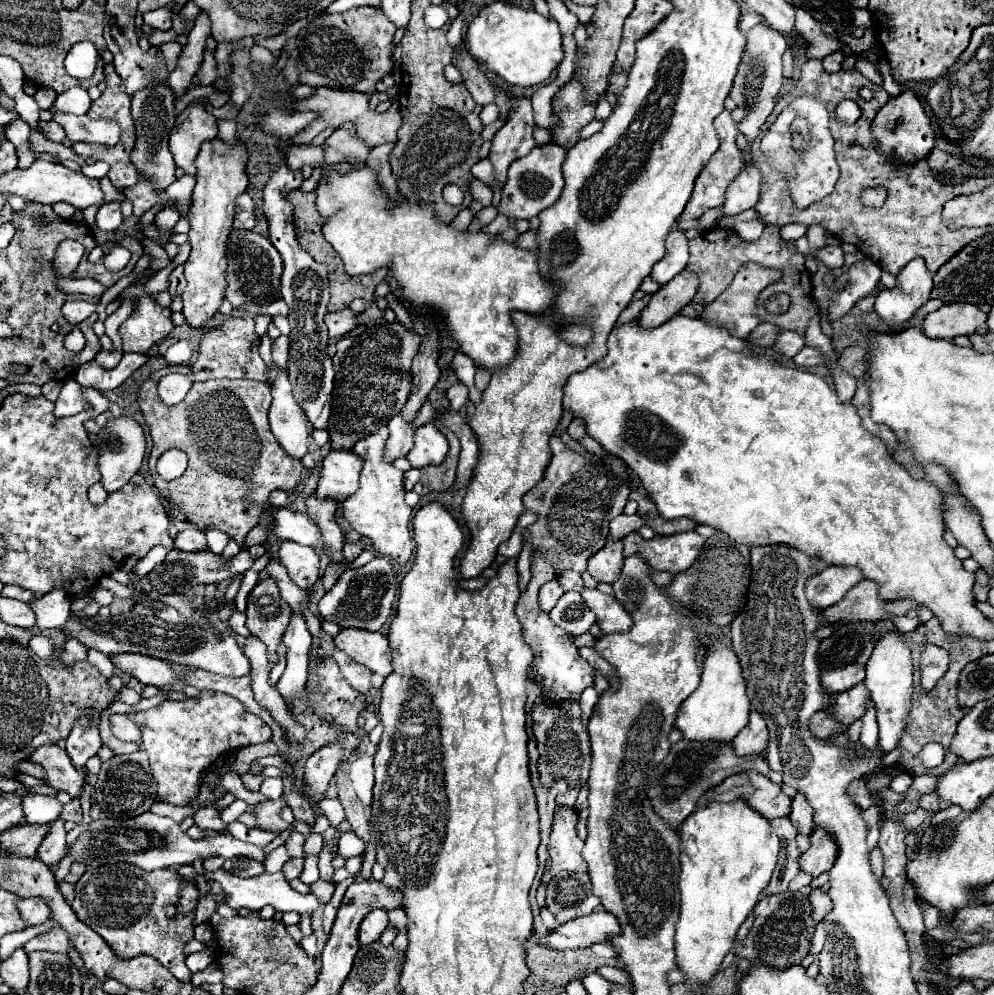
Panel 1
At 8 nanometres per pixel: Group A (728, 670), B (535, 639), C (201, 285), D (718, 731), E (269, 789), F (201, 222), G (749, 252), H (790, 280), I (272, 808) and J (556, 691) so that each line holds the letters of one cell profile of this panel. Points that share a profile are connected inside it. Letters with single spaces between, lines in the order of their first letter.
A D
B J
C F
E
G H
I

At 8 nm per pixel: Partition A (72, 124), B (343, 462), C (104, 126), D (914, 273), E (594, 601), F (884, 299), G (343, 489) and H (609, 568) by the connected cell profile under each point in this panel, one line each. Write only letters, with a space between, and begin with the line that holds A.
A C
B G
D F
E
H

